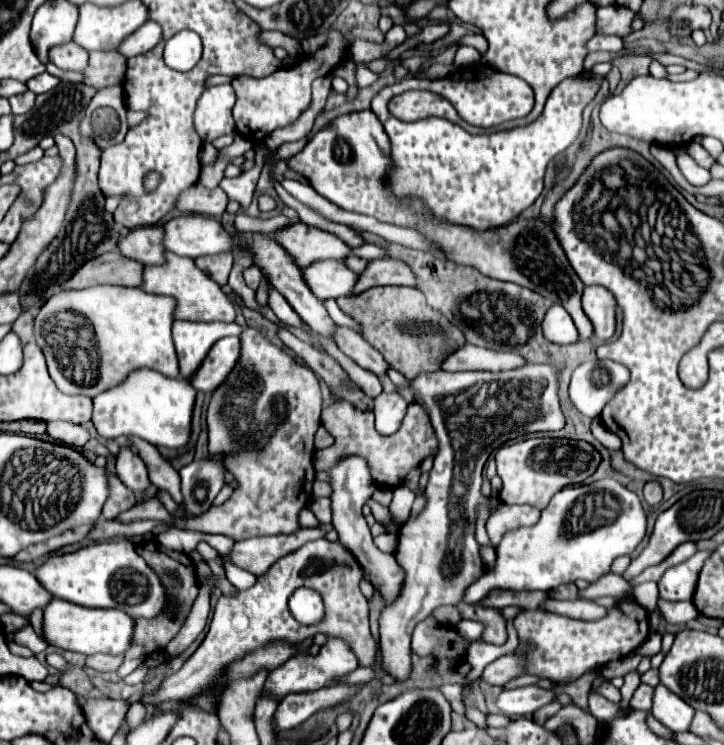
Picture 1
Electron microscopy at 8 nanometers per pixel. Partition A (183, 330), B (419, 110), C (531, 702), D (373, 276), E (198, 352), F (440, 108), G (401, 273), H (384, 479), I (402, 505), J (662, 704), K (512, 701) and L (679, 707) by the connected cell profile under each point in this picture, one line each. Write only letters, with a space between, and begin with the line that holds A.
A E
B F
C K
D G
H
I
J L

